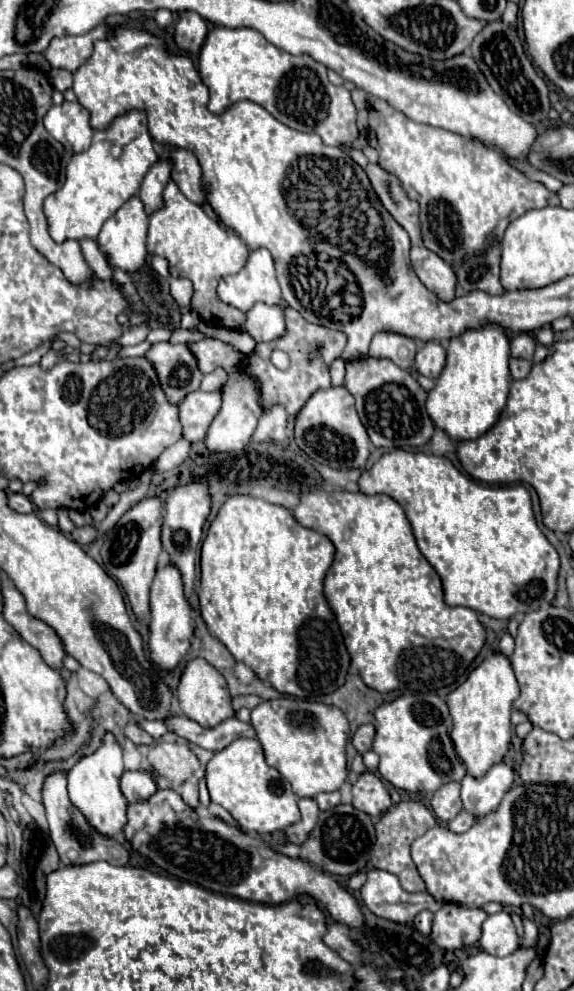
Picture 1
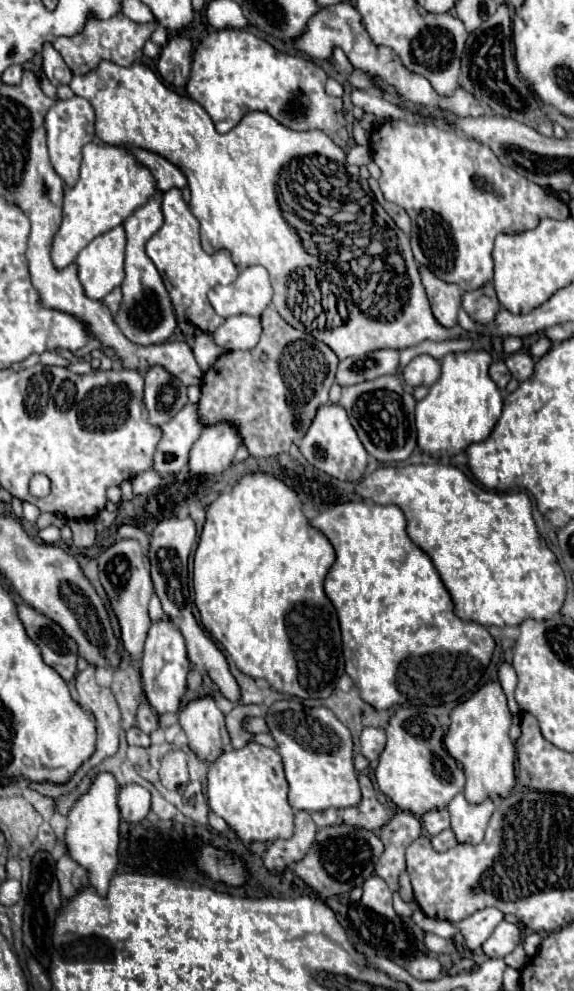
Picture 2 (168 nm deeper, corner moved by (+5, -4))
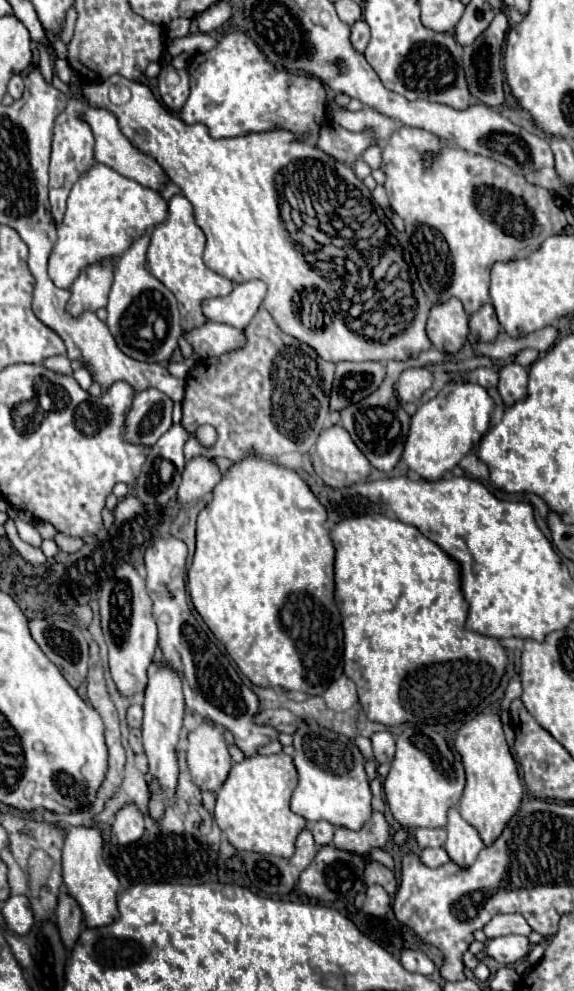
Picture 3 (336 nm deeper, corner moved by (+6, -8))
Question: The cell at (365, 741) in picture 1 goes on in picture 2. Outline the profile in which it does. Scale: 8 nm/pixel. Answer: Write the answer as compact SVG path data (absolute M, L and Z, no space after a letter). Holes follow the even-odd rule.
M364 728L362 736L360 736L360 744L362 744L362 754L374 762L378 760L382 748L386 746L386 732L380 728Z

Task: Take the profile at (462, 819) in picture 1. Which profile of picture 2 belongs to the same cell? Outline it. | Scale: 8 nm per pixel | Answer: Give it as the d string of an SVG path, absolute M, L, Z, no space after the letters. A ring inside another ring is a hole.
M444 830L438 836L432 836L430 842L432 842L432 846L434 846L436 852L446 852L446 850L450 850L450 848L454 848L458 844L452 830Z

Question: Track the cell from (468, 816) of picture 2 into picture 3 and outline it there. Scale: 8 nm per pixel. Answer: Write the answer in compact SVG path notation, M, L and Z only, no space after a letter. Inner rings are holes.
M449 808L449 822L445 830L447 830L445 850L449 852L449 858L459 866L473 864L477 860L479 850L485 846L477 828L465 822L457 808Z

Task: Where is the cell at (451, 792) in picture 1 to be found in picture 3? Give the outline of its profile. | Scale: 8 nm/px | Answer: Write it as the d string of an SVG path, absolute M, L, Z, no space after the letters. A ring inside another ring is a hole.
M417 828L415 838L421 848L439 848L445 844L445 828Z

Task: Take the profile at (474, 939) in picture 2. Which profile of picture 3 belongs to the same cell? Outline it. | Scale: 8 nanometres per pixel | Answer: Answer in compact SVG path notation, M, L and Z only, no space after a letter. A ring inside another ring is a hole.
M497 914L483 926L483 932L485 932L487 938L497 938L497 936L503 936L503 934L523 934L523 936L527 936L531 932L531 928L521 914Z

